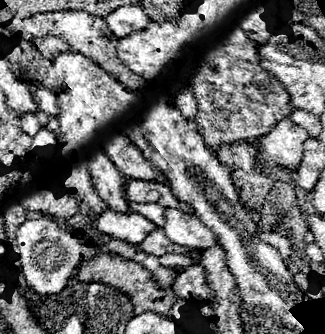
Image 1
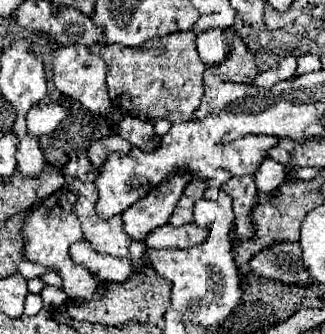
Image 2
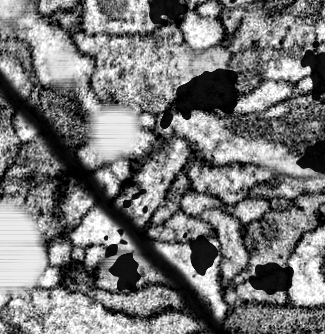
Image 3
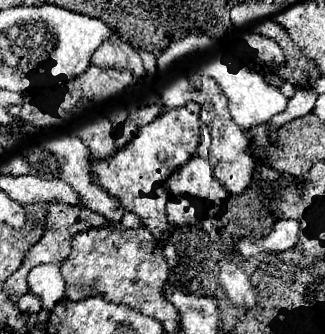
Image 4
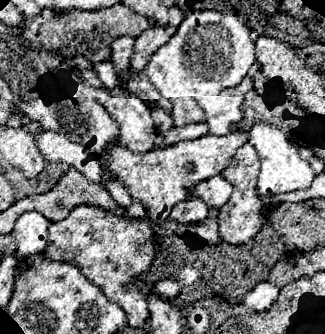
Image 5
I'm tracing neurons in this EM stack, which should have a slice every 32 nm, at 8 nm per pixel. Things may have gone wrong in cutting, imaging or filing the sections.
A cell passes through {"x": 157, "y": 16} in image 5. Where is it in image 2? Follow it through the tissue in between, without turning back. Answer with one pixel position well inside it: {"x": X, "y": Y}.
{"x": 283, "y": 262}

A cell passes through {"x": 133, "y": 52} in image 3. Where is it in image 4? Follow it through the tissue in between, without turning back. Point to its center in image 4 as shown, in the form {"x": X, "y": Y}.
{"x": 124, "y": 264}

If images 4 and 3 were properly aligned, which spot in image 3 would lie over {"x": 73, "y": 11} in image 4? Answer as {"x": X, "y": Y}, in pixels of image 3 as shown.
{"x": 324, "y": 305}

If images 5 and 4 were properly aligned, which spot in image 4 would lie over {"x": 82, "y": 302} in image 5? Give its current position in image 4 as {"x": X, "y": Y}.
{"x": 116, "y": 326}

